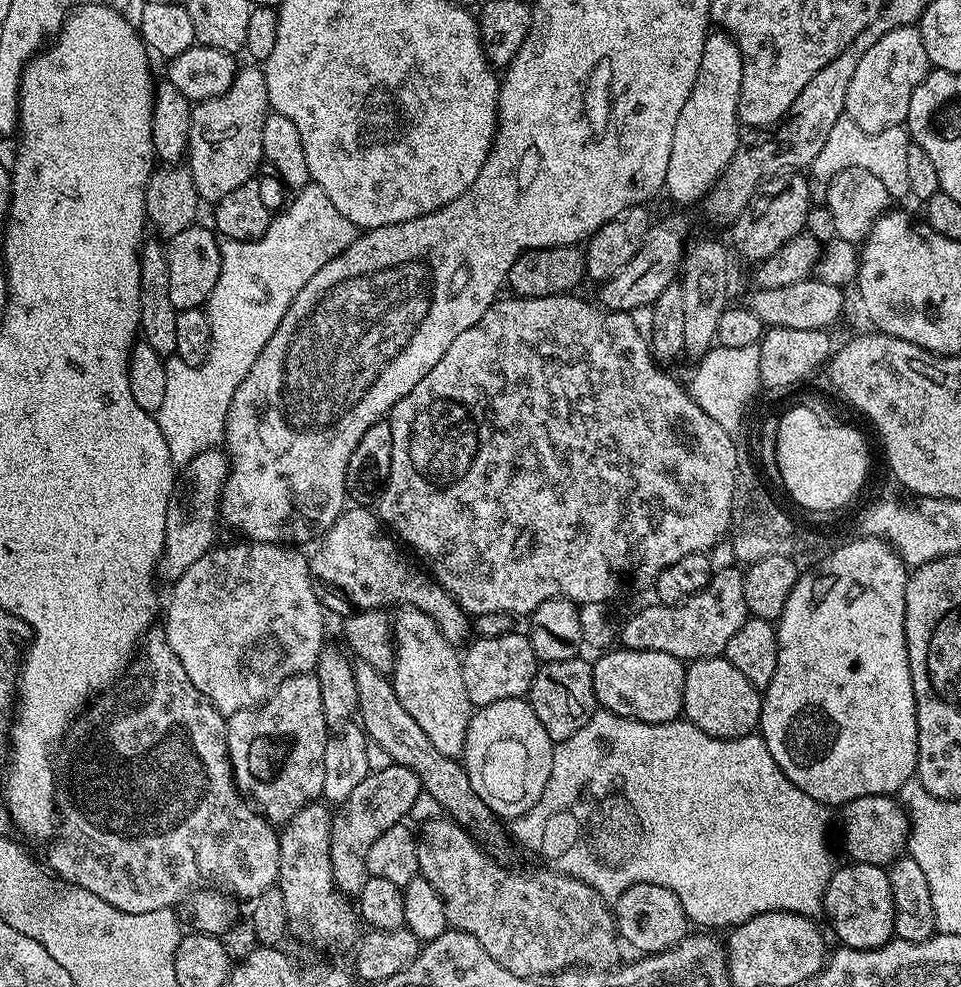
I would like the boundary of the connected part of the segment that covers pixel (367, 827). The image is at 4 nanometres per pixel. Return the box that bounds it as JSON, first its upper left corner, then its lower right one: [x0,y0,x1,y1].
[330,763,421,897]

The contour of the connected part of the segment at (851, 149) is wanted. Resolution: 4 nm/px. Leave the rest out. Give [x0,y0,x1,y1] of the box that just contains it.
[810,118,910,198]

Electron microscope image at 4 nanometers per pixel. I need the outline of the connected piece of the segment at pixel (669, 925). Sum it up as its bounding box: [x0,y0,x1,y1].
[614,884,690,954]

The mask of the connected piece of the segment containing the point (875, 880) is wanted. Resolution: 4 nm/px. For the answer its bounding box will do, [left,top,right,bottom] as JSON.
[823,863,896,950]

